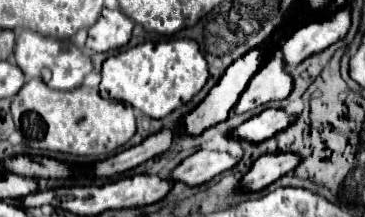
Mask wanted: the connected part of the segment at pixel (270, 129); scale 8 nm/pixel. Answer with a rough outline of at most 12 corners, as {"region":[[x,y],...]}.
{"region":[[266,109],[234,131],[258,143],[286,129],[294,117],[284,109]]}

